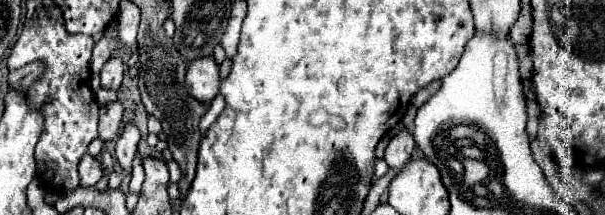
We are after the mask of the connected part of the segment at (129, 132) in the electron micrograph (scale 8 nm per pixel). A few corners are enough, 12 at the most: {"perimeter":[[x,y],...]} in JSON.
{"perimeter":[[135,126],[117,138],[117,162],[131,172],[141,134]]}

